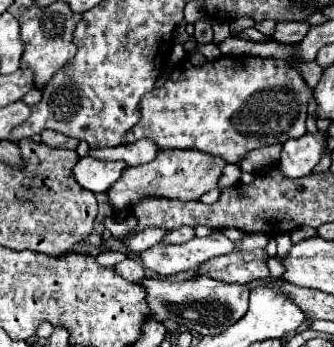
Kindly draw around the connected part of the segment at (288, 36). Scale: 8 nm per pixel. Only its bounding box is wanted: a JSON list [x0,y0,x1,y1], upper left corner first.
[273,22,309,44]

